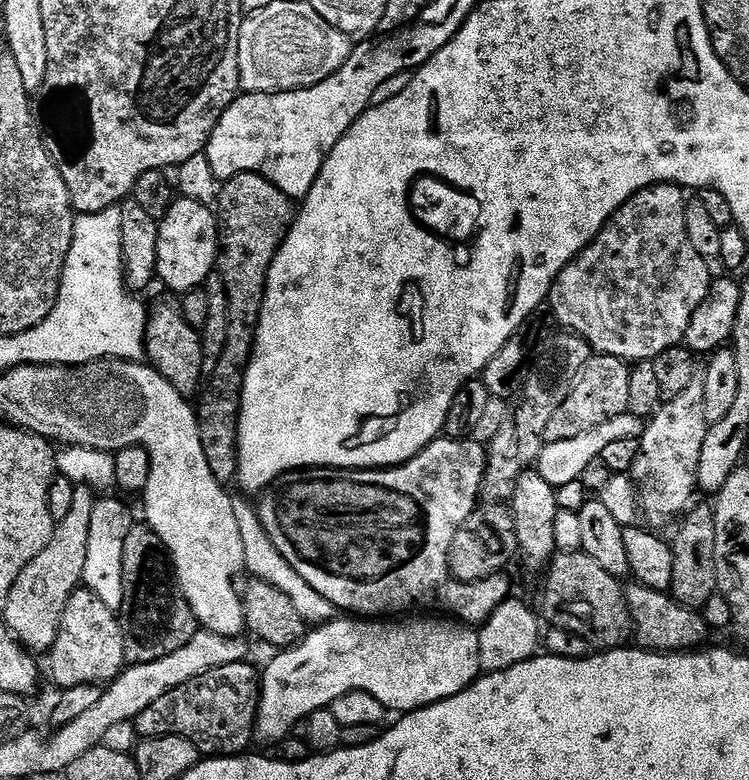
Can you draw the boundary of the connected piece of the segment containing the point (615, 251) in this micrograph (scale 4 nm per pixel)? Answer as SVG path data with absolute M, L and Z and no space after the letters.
M656 184L652 188L643 188L638 194L634 194L619 208L614 215L608 219L608 224L604 229L592 239L580 254L573 258L564 269L558 274L558 278L552 284L552 289L548 291L547 307L552 307L552 312L556 315L556 320L561 329L569 332L577 332L587 344L592 348L593 353L602 356L613 356L625 362L651 362L656 359L662 350L670 350L677 347L683 341L686 334L686 326L690 326L690 318L694 318L694 310L702 306L702 302L708 297L708 291L712 285L714 277L702 262L702 257L698 255L698 250L694 250L694 245L690 242L690 234L686 234L686 207L685 189L678 184Z

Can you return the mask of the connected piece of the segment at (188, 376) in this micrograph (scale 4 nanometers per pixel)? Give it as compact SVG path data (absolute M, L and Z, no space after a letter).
M175 303L156 304L148 308L144 355L147 363L151 364L158 374L162 374L162 378L166 378L166 382L170 382L170 386L174 386L174 390L178 390L178 394L185 398L191 397L191 392L195 393L201 387L202 377L205 375L204 341L201 333L192 328L190 322L186 322Z

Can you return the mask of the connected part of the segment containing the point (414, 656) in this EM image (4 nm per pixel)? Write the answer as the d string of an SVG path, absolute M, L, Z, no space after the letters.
M333 618L313 627L300 643L277 651L268 669L262 672L255 743L271 746L284 740L290 736L297 721L308 718L314 714L314 710L329 707L338 698L351 692L365 692L378 698L378 702L382 702L389 713L407 714L437 704L469 688L482 672L478 650L479 631L452 618L412 619L416 618L400 618L397 624L391 624L393 621L388 618Z

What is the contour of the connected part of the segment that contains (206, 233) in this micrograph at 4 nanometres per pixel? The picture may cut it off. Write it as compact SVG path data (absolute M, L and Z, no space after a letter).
M173 199L170 210L159 221L156 275L175 294L204 288L216 266L216 253L220 251L220 225L211 207L202 202Z

